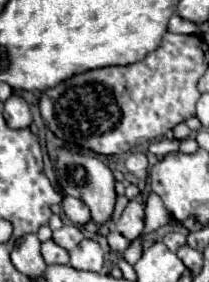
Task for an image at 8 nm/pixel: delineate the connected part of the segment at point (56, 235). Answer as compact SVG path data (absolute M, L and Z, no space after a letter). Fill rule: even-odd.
M73 224L63 226L63 228L59 228L59 230L53 232L53 242L59 244L61 248L65 248L67 252L71 252L83 238L85 238L83 232L77 226L73 226Z

